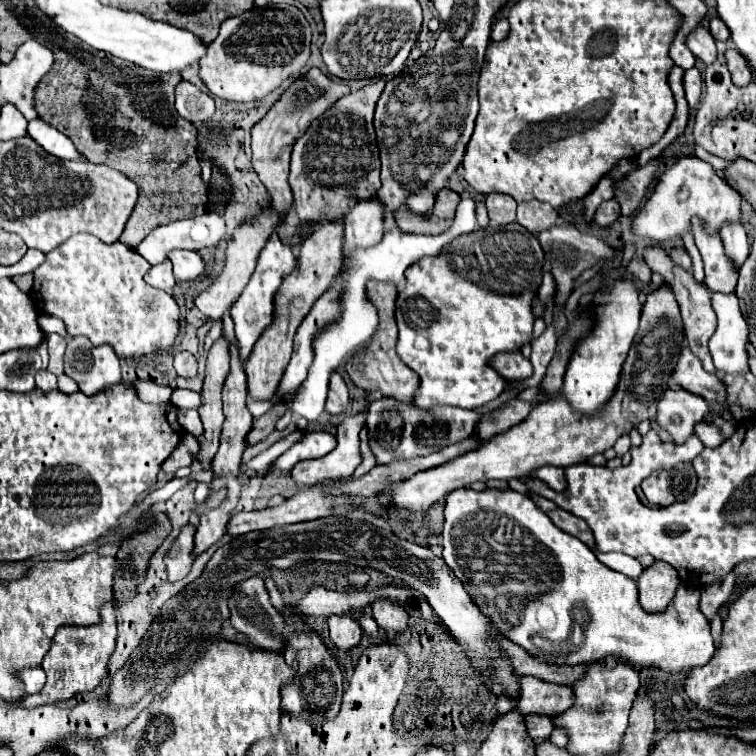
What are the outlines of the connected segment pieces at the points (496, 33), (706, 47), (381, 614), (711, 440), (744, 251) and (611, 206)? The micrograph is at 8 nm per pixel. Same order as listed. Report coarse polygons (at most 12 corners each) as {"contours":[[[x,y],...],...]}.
{"contours":[[[498,19],[492,27],[492,41],[502,41],[508,31],[508,19]],[[696,27],[688,49],[706,65],[716,61],[714,37],[706,27]],[[398,601],[372,603],[376,623],[388,633],[408,627],[408,613]],[[708,423],[696,425],[696,435],[704,447],[718,447],[724,439]],[[742,225],[720,233],[728,259],[740,269],[750,253]],[[604,201],[594,213],[594,225],[606,229],[618,219],[620,205]]]}

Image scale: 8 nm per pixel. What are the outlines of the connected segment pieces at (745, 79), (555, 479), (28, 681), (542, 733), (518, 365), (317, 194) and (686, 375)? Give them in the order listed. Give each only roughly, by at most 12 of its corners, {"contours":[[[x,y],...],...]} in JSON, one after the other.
{"contours":[[[736,49],[726,51],[726,63],[736,85],[752,81],[752,69]],[[540,467],[532,477],[556,491],[566,489],[562,467]],[[41,666],[24,667],[18,677],[26,693],[44,687],[46,673]],[[528,715],[526,727],[534,741],[550,737],[550,717]],[[498,353],[492,367],[506,379],[532,377],[532,363],[516,353]],[[384,79],[342,97],[296,141],[298,227],[376,197]],[[684,345],[672,379],[706,401],[724,401],[718,375]]]}

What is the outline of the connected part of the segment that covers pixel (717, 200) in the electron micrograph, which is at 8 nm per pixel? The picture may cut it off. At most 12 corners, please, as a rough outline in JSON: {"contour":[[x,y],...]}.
{"contour":[[692,155],[660,175],[632,233],[670,253],[694,215],[742,223],[740,195]]}

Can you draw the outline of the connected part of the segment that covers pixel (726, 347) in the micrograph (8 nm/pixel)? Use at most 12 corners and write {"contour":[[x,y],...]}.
{"contour":[[714,293],[714,367],[746,375],[748,323],[736,293]]}

